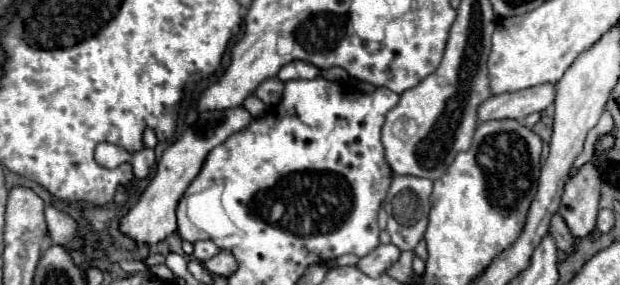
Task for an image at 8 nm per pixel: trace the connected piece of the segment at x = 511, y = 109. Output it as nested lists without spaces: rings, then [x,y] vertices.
[[[541,84],[519,92],[507,92],[487,98],[479,110],[479,122],[487,120],[523,120],[533,112],[543,112],[553,102],[553,84]]]

